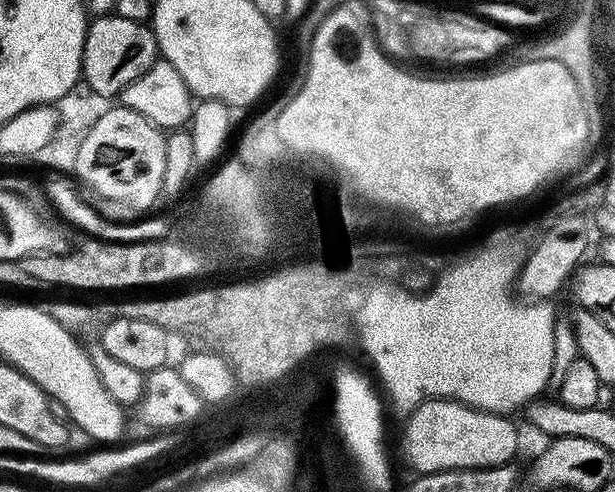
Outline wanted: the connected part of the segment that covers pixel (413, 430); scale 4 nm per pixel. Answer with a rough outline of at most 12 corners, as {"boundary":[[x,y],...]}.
{"boundary":[[431,398],[402,456],[418,474],[498,468],[518,452],[506,414]]}

